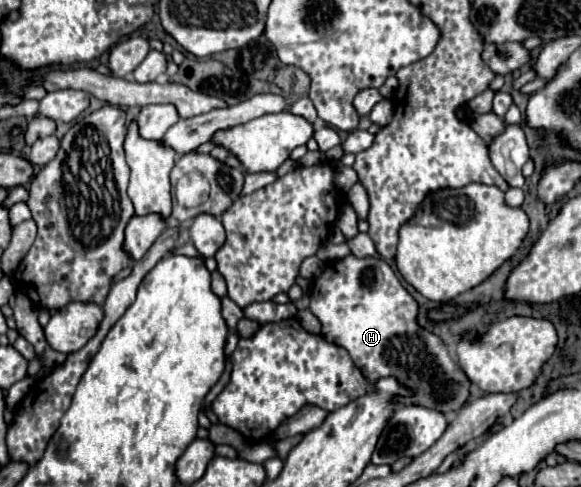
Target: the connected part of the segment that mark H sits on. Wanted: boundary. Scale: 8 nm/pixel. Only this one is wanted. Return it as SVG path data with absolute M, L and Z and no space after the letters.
M350 255L326 265L320 279L312 281L310 311L322 323L322 337L344 347L366 379L376 381L394 375L416 393L406 399L400 397L400 403L414 403L452 415L468 401L470 381L450 359L442 341L418 327L418 303L378 255L366 259Z

